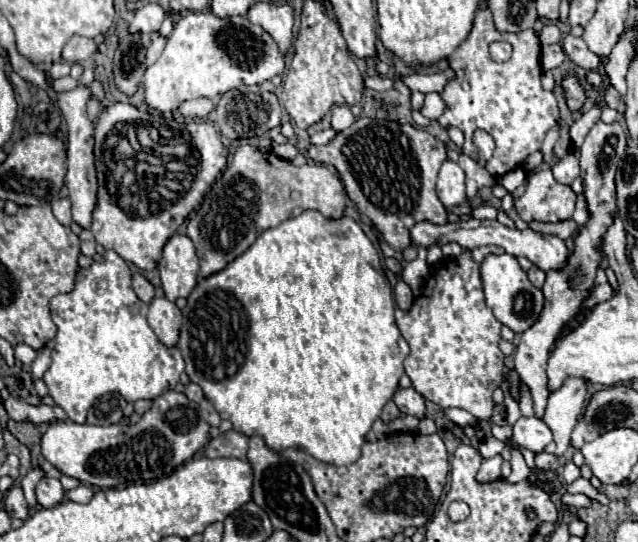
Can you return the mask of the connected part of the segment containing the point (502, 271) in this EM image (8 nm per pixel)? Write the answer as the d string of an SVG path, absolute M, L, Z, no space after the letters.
M488 254L480 262L480 278L484 284L486 304L494 312L496 320L500 320L514 332L524 332L526 328L530 328L530 324L534 324L538 312L542 312L544 296L542 290L528 280L526 272L520 268L518 260L512 254Z

